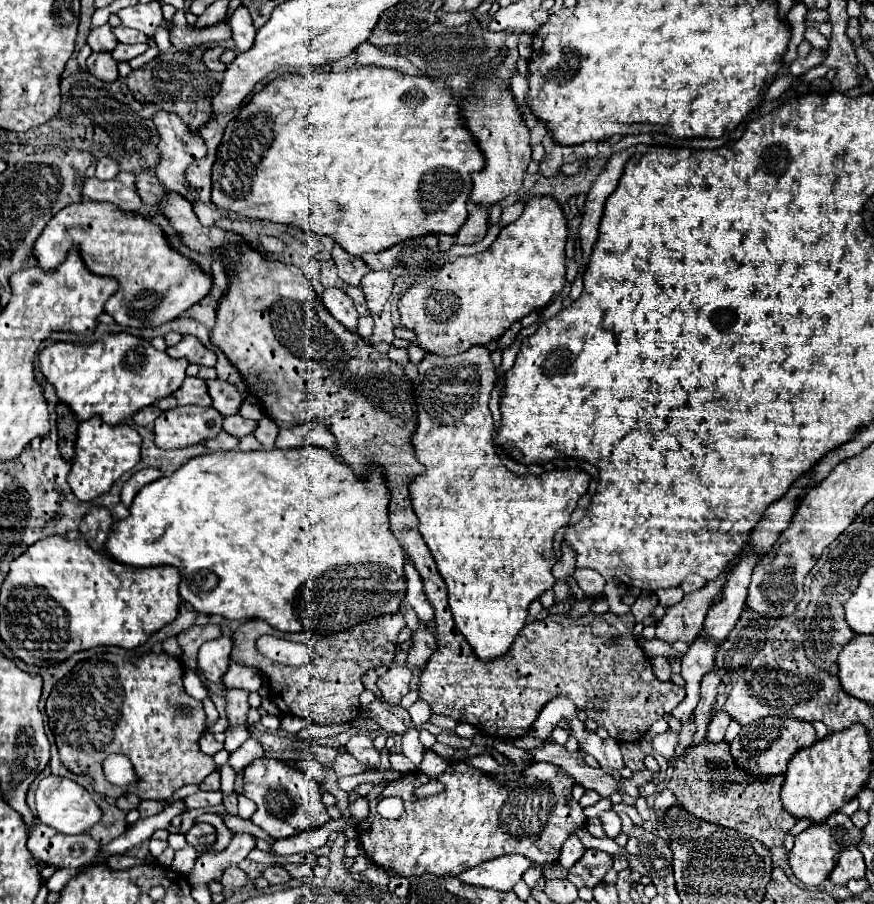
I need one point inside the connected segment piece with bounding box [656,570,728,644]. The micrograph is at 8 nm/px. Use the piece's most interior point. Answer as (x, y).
(683, 621)

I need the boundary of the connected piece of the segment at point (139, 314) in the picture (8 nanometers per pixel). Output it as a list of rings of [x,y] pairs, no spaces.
[[[78,202],[60,210],[50,226],[38,236],[34,244],[34,256],[38,266],[46,272],[56,270],[66,254],[76,248],[84,266],[98,276],[116,278],[120,290],[104,304],[120,326],[130,328],[156,328],[182,316],[190,306],[200,302],[212,288],[212,278],[200,272],[192,262],[174,252],[164,232],[134,212],[120,212],[116,206],[106,202]]]

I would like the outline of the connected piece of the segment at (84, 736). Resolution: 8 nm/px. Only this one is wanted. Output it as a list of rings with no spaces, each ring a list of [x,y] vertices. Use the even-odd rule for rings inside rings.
[[[98,653],[92,662],[78,662],[68,676],[64,676],[50,692],[50,704],[46,704],[48,726],[54,734],[54,742],[60,752],[60,762],[78,776],[88,776],[94,792],[104,798],[118,798],[124,794],[136,794],[142,800],[168,800],[178,788],[188,784],[200,784],[210,772],[216,770],[212,756],[204,754],[198,746],[204,734],[206,714],[202,702],[190,698],[182,686],[182,664],[168,654],[144,654],[134,660],[124,660],[118,654]],[[180,708],[188,708],[188,714],[180,714]],[[108,754],[124,754],[134,764],[140,782],[134,786],[114,786],[102,774],[102,762]]]

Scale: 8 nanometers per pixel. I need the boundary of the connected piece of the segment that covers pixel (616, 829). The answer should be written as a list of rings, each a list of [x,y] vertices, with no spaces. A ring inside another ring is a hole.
[[[608,810],[608,812],[602,812],[600,814],[600,820],[602,820],[602,830],[608,838],[616,838],[620,834],[620,828],[622,828],[622,822],[618,818],[616,812]]]

